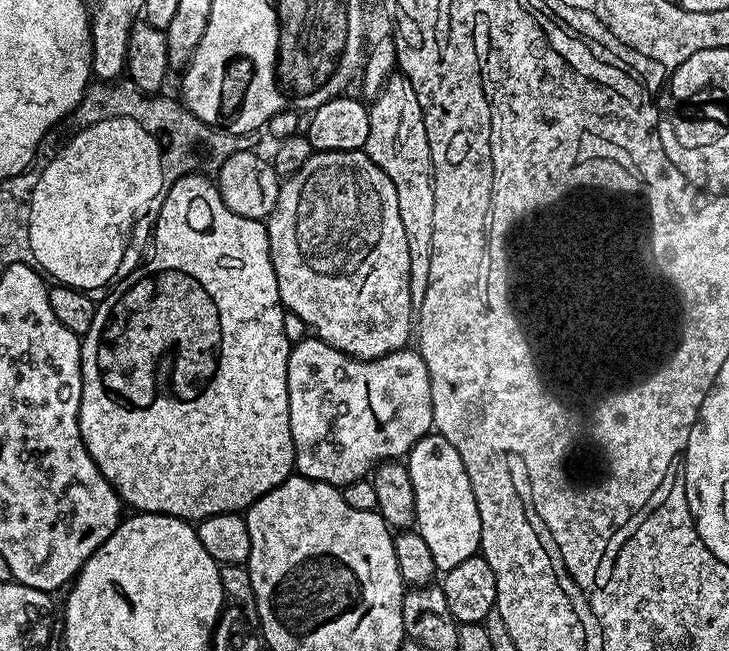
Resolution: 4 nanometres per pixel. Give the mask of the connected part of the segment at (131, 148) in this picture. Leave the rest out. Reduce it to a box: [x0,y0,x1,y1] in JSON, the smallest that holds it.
[28,116,161,288]

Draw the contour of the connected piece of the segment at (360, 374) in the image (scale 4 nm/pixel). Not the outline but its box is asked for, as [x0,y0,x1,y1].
[288,338,433,486]

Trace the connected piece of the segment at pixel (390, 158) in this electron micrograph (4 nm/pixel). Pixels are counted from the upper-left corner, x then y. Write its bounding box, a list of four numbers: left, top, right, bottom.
[363,74,434,306]

